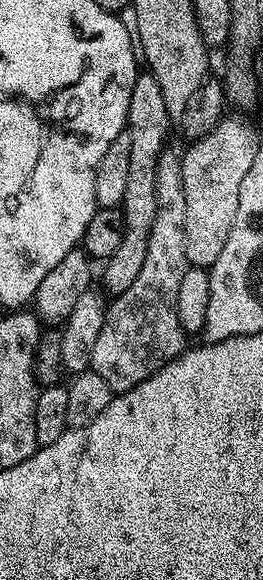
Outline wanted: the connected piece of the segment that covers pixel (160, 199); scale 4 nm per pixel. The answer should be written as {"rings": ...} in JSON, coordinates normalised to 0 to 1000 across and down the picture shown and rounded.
{"rings":[[[627,260],[597,288],[597,372],[582,376],[582,398],[567,398],[567,428],[551,433],[551,455],[506,495],[407,526],[384,578],[354,598],[342,641],[384,647],[414,660],[426,679],[449,681],[521,667],[612,633],[681,616],[715,600],[719,581],[673,550],[673,502],[688,502],[688,474],[719,462],[703,440],[703,322],[688,309],[688,271],[677,262]]]}

